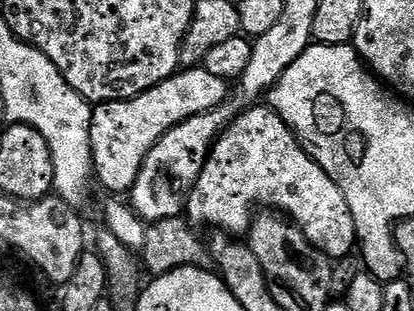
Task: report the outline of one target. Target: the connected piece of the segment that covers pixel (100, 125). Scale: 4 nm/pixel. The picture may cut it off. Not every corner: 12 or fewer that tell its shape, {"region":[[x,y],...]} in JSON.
{"region":[[184,68],[92,109],[94,176],[131,193],[174,126],[214,110],[229,81]]}

